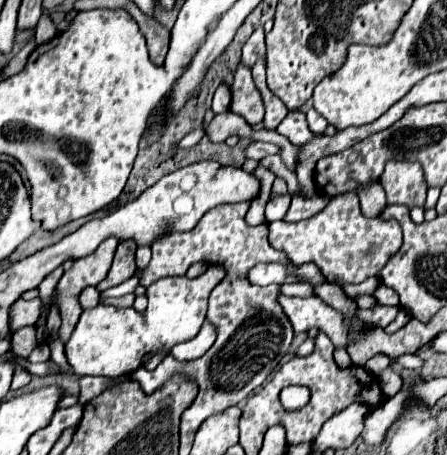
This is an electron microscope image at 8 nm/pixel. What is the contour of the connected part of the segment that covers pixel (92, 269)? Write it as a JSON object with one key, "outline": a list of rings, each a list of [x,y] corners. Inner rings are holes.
{"outline":[[[110,237],[110,239],[102,241],[98,245],[98,249],[94,253],[90,253],[88,257],[76,259],[74,265],[72,265],[72,269],[68,269],[62,275],[62,279],[58,281],[58,287],[56,287],[56,291],[54,291],[54,295],[50,299],[50,305],[58,305],[58,311],[60,311],[61,317],[61,326],[58,334],[63,343],[68,341],[68,337],[72,335],[72,331],[74,331],[78,319],[80,319],[80,301],[78,301],[78,297],[80,297],[82,289],[86,289],[90,285],[96,287],[100,281],[106,279],[106,275],[110,271],[110,265],[112,265],[112,259],[114,259],[114,253],[116,253],[116,239]]]}

